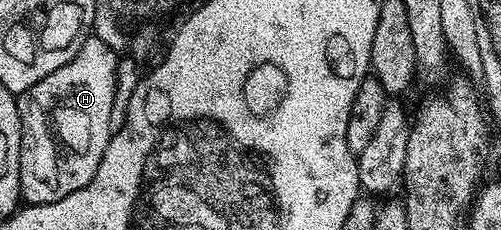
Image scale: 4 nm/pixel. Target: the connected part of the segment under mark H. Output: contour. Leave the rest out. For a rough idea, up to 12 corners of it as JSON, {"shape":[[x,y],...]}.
{"shape":[[87,36],[18,97],[26,205],[96,175],[119,54]]}

